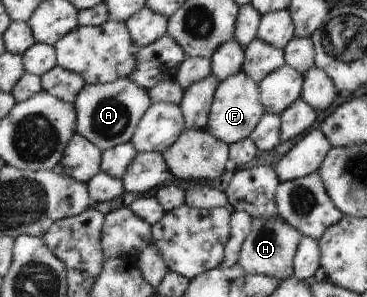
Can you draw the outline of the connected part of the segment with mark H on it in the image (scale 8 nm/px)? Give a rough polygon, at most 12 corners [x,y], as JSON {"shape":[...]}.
{"shape":[[252,218],[240,249],[246,275],[294,276],[302,232]]}

